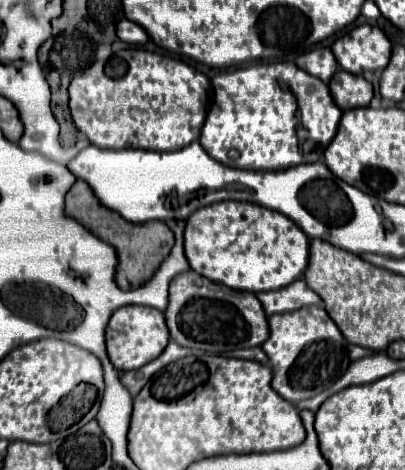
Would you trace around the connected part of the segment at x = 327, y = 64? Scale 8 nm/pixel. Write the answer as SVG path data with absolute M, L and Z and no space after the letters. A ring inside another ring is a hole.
M329 48L309 50L309 52L301 54L295 60L295 64L301 70L307 70L309 74L315 74L323 82L329 82L333 78L333 74L337 72L337 62L335 62L335 56L333 56L333 52Z

